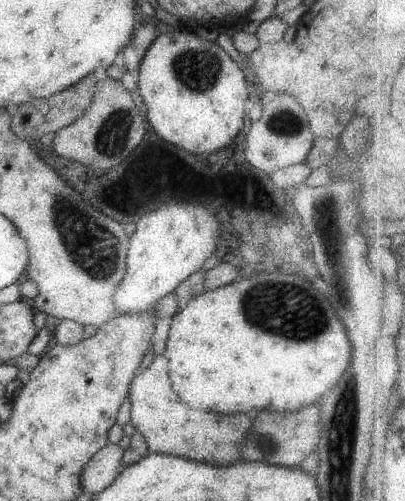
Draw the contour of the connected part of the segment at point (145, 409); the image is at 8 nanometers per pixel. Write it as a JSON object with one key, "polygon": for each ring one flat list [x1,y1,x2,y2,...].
{"polygon":[[154,356,151,364,134,375,127,389,130,404,129,424,145,439,149,453,161,453,196,460,211,466,231,466,241,462,239,439,247,436,257,414,201,412,183,404,171,390,166,360]]}

